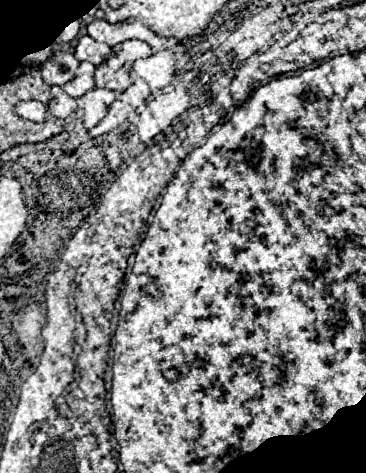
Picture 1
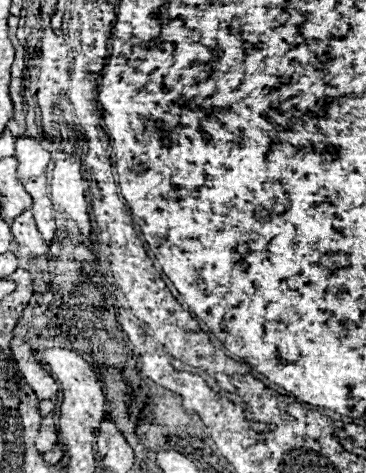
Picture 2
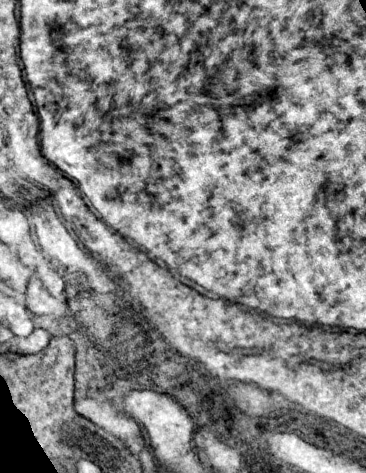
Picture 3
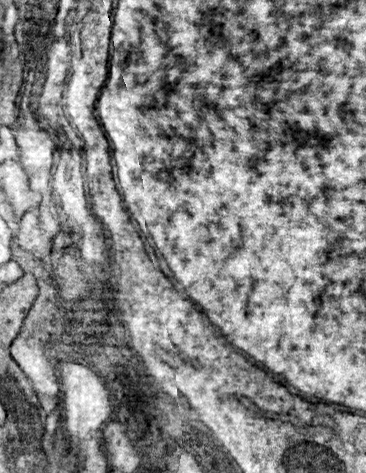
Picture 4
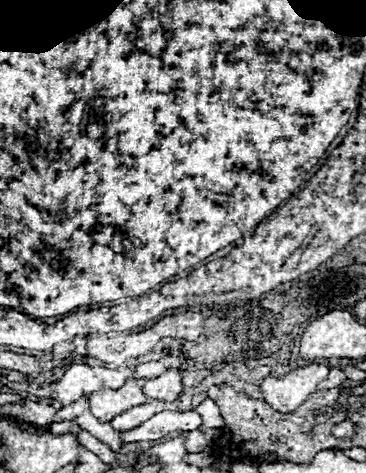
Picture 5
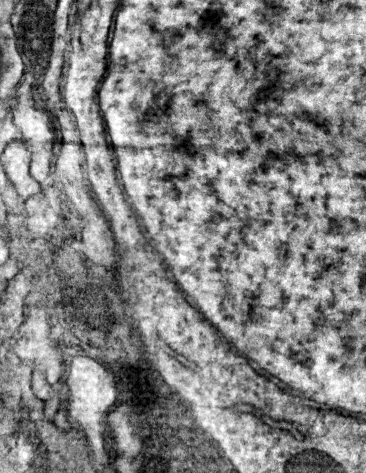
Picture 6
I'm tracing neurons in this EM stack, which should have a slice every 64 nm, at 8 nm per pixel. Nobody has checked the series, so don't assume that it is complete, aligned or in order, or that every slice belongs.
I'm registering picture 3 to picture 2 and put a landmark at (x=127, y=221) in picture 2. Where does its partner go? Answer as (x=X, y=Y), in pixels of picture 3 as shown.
(x=126, y=248)

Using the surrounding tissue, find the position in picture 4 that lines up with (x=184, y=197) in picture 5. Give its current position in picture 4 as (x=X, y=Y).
(x=221, y=229)

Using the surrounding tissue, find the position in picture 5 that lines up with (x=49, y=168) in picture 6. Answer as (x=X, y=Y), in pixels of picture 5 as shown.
(x=111, y=369)

